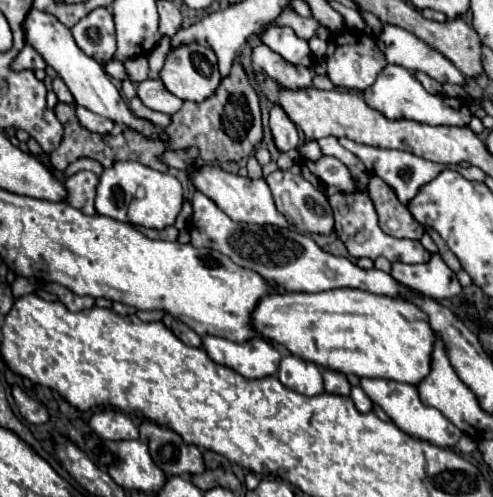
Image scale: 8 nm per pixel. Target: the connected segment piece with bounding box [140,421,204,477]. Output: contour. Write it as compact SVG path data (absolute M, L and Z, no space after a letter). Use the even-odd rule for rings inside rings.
M144 421L140 425L140 439L148 445L152 461L164 471L166 477L184 473L194 475L204 471L204 459L198 447L186 445L182 437L172 429Z

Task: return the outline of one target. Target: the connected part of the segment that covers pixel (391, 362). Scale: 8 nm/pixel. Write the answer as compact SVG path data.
M330 289L330 291L322 291L322 293L270 293L264 295L262 299L258 299L252 317L250 317L250 327L260 333L264 339L272 341L274 345L290 351L292 355L302 357L304 361L310 361L314 365L320 365L324 369L330 371L338 371L338 373L352 373L358 377L382 377L382 379L394 379L394 381L402 381L402 383L410 383L410 385L418 385L428 373L430 373L430 353L432 353L432 345L436 335L432 333L430 325L428 325L428 317L426 313L422 313L416 305L404 301L404 299L392 299L392 297L384 297L384 295L374 295L368 291L360 291L360 289Z

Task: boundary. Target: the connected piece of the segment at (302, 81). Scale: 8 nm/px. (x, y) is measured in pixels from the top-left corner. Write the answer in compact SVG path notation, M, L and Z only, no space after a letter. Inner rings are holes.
M264 43L252 49L252 61L256 67L268 73L268 77L280 81L280 85L286 89L306 89L312 85L312 71L308 67L288 63Z

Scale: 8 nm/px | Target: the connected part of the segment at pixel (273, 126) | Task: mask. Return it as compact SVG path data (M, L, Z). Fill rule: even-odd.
M274 105L270 109L270 131L278 151L298 149L300 137L296 131L296 125L288 119L288 115L284 113L284 109L280 109L280 105Z

